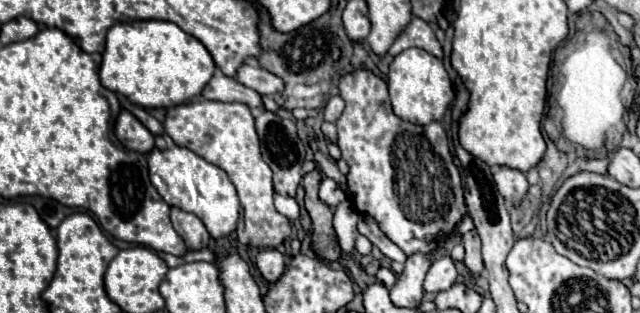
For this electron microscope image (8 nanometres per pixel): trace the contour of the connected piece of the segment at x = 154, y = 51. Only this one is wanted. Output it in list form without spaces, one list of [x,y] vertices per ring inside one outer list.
[[[136,20],[128,24],[118,22],[108,30],[100,82],[104,88],[126,96],[136,106],[172,108],[200,96],[214,76],[214,70],[214,60],[202,42],[186,34],[174,22]]]

